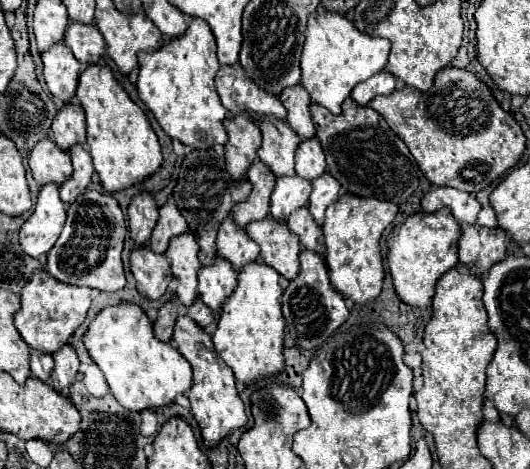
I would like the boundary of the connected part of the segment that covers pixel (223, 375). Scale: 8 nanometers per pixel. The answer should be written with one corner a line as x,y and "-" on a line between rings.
178,317
176,319
174,341
178,343
178,351
192,365
192,387
188,391
190,409
192,409
194,419
198,421
198,425
202,429
204,443
208,447
212,447
222,437
226,437
232,429
244,427
246,421
248,421
246,411
244,411
244,403
242,403
242,399
238,395
238,389
236,389
234,373
230,371
230,367
226,363
222,363
222,359
214,351
210,333
200,329
198,323
194,323
192,319
188,319
188,317

